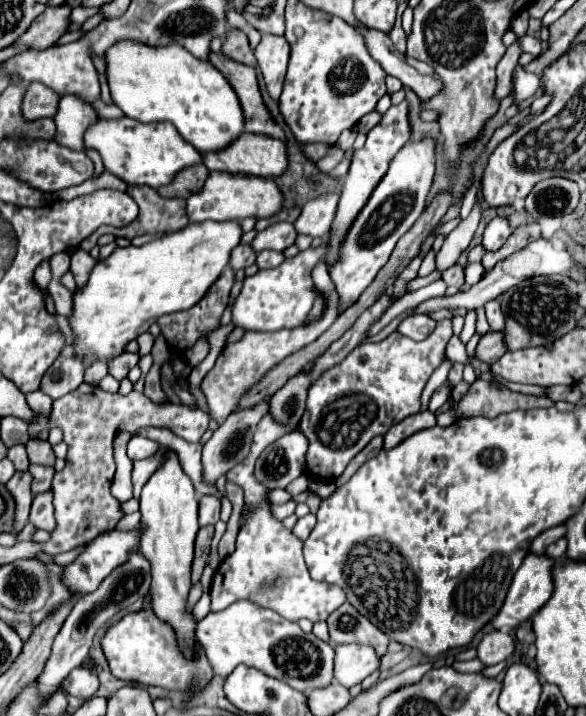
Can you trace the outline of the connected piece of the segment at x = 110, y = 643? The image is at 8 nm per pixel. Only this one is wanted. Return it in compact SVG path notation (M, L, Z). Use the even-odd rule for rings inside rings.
M151 609L129 613L119 623L109 627L101 639L101 647L109 661L111 673L123 681L157 685L169 691L187 691L191 687L203 689L213 679L213 669L207 661L205 649L199 643L195 643L193 657L187 659L179 649L179 639L175 629L169 623L161 621Z

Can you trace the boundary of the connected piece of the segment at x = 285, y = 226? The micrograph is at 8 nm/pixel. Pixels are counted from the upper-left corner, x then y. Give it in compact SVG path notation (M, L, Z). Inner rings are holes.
M275 223L269 225L265 231L257 233L257 237L251 241L251 247L255 253L263 249L273 249L273 251L285 251L289 245L295 243L295 229L291 223Z

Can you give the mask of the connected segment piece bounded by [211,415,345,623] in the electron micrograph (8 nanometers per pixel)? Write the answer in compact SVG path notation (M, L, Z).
M269 415L263 417L259 429L255 431L249 457L235 469L231 469L231 473L227 473L227 481L233 481L245 493L245 521L237 535L237 549L219 565L213 575L211 611L223 611L231 603L247 599L265 609L273 609L289 621L299 621L303 617L311 619L313 623L325 621L335 609L339 609L339 605L345 603L343 589L331 583L313 581L303 561L303 541L299 541L289 529L285 529L267 505L257 507L257 493L267 493L267 487L261 485L255 477L255 461L261 451L281 435L283 429L279 429L279 425L275 425Z

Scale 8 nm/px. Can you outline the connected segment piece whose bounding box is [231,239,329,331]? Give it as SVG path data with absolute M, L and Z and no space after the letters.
M327 239L319 247L309 247L291 259L285 259L279 267L259 271L253 277L245 277L241 293L233 301L231 323L245 331L279 331L295 329L305 325L307 315L315 303L315 283L311 281L311 271L317 263L327 261Z

